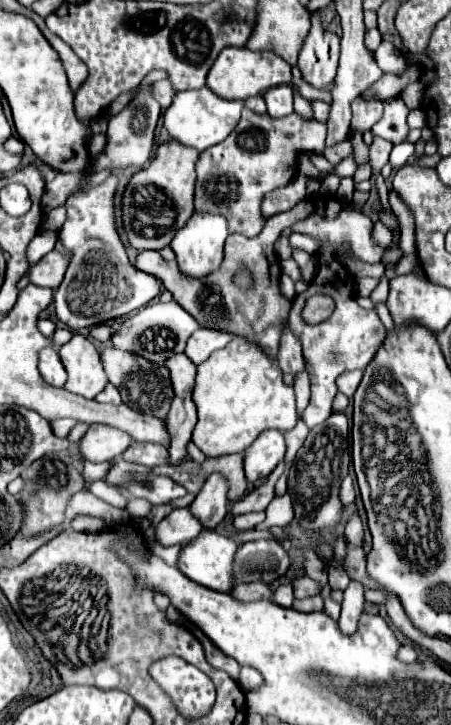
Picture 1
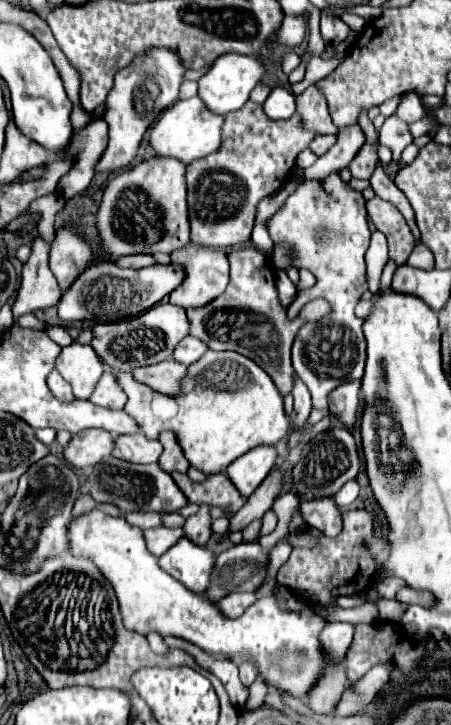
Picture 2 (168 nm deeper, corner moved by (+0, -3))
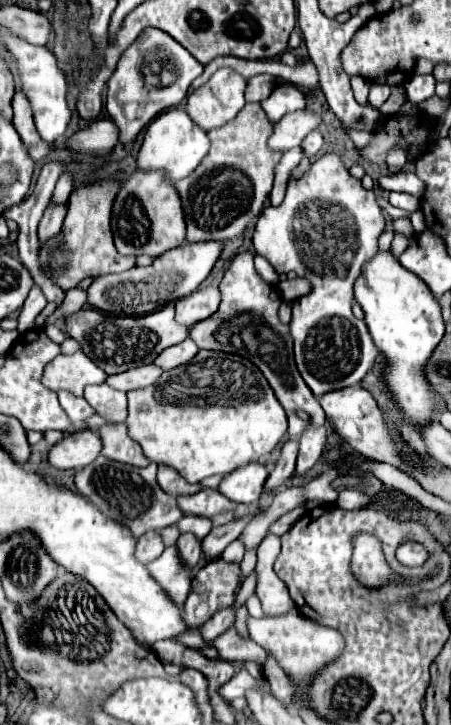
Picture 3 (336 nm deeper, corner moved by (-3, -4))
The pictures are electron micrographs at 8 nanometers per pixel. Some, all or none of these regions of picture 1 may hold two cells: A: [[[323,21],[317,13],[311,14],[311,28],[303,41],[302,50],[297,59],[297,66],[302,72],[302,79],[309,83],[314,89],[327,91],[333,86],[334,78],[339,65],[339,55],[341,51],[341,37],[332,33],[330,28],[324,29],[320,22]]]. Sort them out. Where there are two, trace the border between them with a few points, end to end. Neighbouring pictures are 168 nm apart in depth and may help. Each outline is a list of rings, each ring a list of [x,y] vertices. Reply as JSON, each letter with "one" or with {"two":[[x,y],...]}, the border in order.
{"A":"one"}

